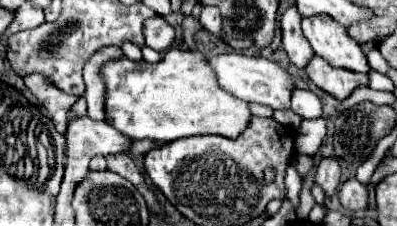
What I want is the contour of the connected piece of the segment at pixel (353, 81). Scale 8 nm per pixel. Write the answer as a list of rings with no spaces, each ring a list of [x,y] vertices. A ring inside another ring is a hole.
[[[317,55],[309,61],[309,65],[305,67],[305,73],[319,89],[327,91],[329,95],[341,101],[347,99],[357,87],[369,87],[369,79],[365,75],[359,75],[347,69],[335,69]]]

